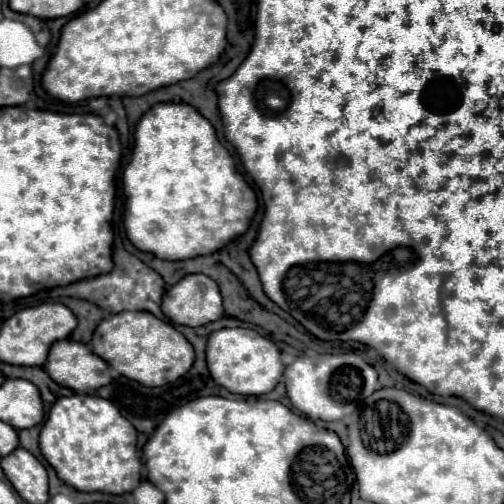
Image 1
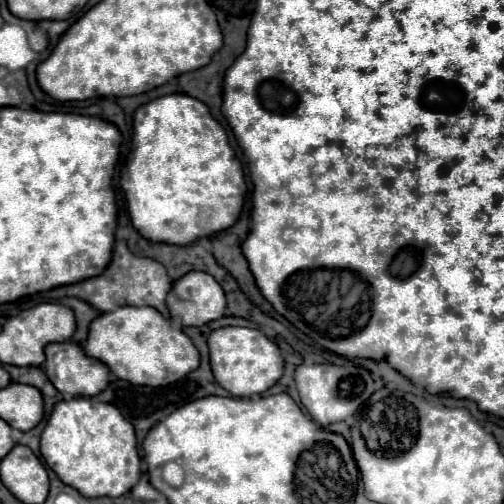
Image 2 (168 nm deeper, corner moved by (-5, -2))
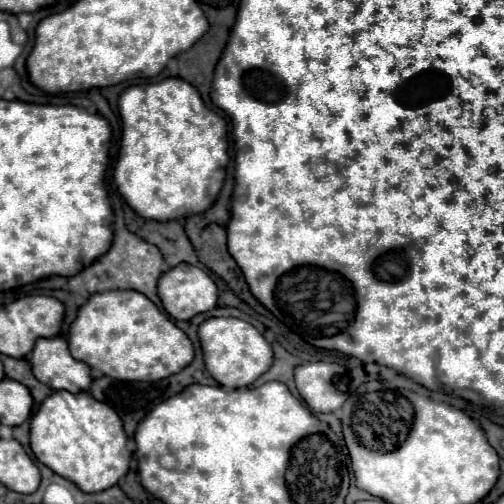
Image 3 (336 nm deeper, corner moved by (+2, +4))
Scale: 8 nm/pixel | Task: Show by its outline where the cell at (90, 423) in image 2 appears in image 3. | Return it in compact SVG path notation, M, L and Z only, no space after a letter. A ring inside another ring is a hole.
M54 391L30 421L30 447L36 459L76 483L84 493L114 487L128 473L132 453L126 445L128 437L118 413L110 405L96 401L88 391Z

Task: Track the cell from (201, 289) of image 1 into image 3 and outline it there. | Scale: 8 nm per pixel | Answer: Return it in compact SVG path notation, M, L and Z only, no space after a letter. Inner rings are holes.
M180 263L158 281L158 297L166 313L174 319L192 319L216 307L216 283L200 267Z

